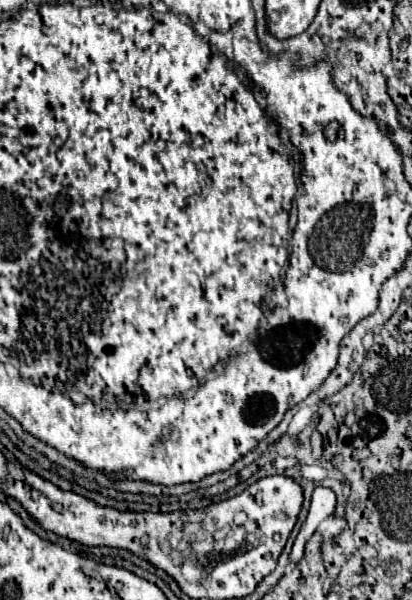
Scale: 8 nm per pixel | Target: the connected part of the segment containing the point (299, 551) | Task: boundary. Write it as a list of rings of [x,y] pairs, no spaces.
[[[315,487],[313,497],[311,497],[311,507],[309,507],[307,521],[303,523],[303,527],[301,527],[301,531],[299,531],[297,539],[295,539],[293,551],[291,551],[291,557],[295,561],[299,561],[303,557],[305,543],[315,533],[317,525],[333,513],[333,509],[335,509],[335,493],[331,489],[325,489],[325,487]]]

